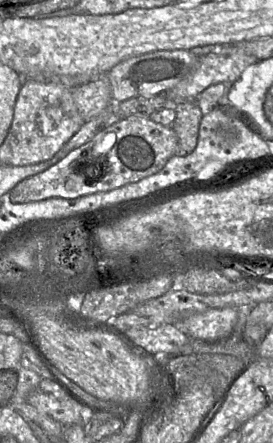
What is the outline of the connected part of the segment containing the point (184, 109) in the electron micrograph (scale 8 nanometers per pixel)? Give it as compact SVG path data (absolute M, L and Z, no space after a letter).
M195 100L178 103L175 111L172 128L178 137L179 155L187 155L196 148L203 112Z

